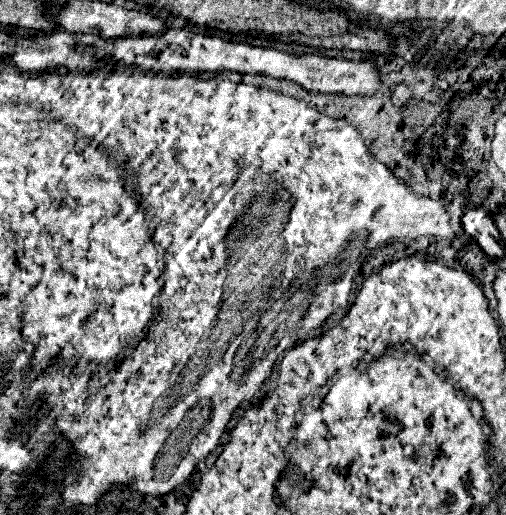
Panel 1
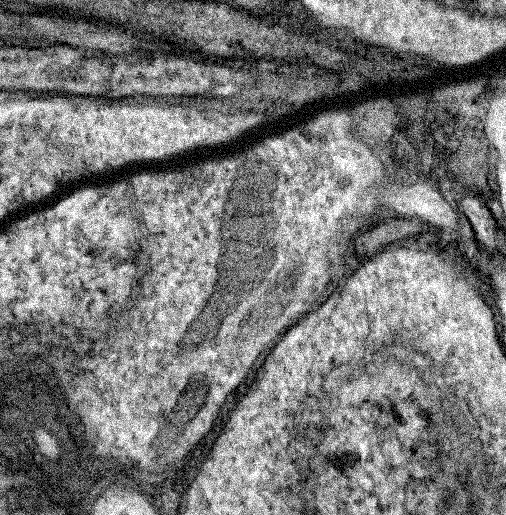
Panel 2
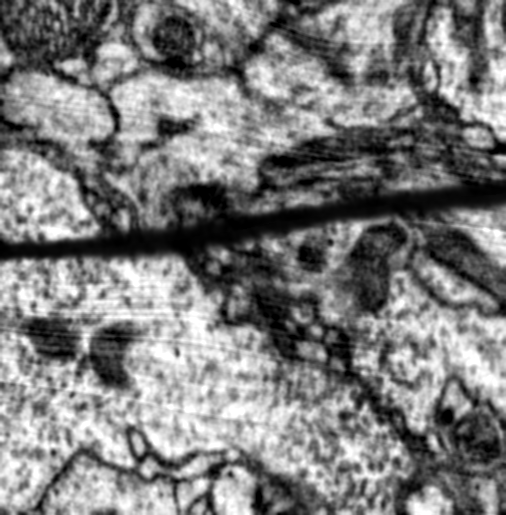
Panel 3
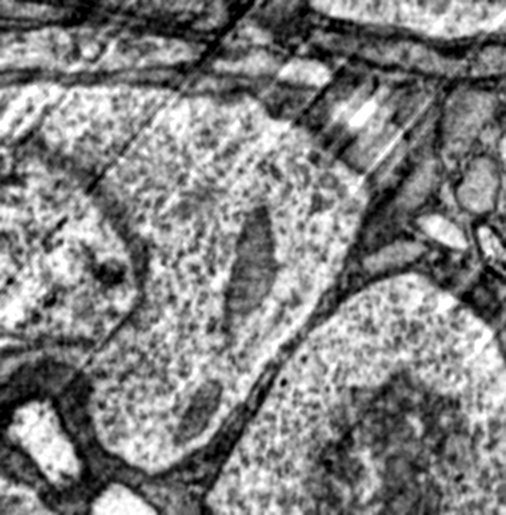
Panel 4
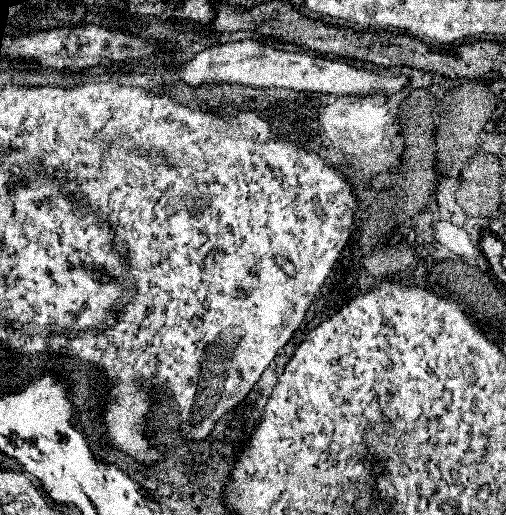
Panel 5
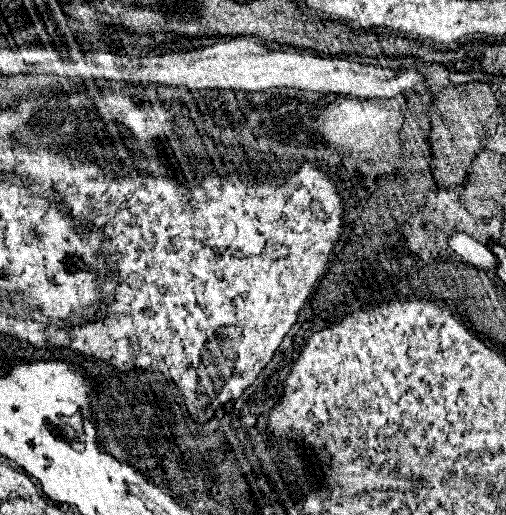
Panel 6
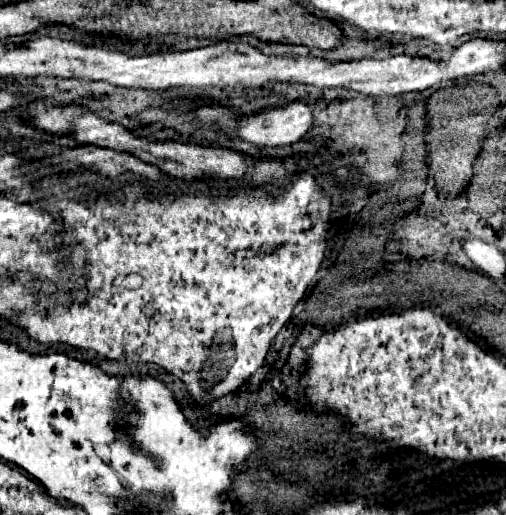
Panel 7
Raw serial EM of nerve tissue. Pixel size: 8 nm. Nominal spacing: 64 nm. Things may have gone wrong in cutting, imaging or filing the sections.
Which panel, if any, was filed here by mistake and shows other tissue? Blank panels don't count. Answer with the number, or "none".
3

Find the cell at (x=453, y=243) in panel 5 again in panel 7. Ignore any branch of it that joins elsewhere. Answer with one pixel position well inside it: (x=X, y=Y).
(x=492, y=262)

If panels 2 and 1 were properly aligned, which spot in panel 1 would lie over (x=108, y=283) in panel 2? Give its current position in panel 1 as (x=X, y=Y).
(x=116, y=305)

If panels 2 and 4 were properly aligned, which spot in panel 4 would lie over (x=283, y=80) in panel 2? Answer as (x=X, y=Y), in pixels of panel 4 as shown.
(x=274, y=56)

